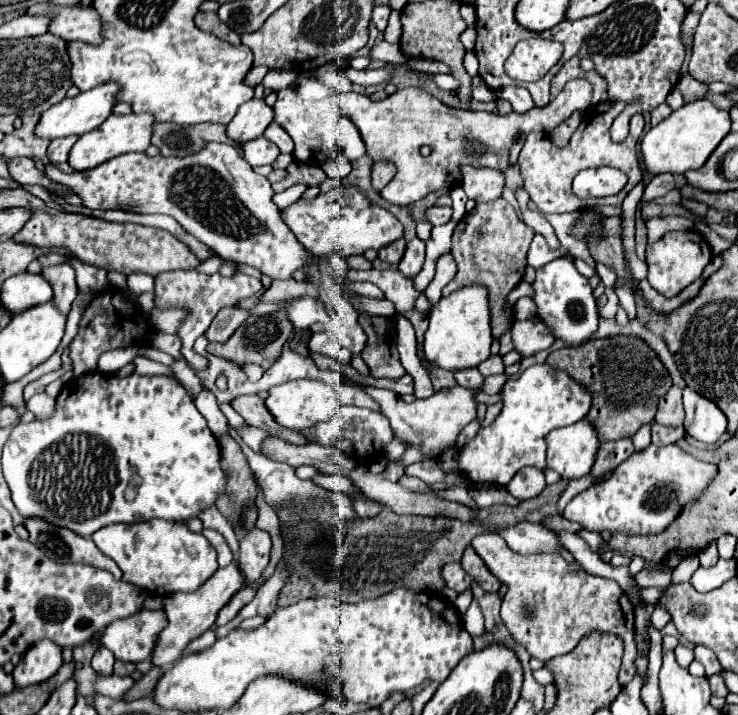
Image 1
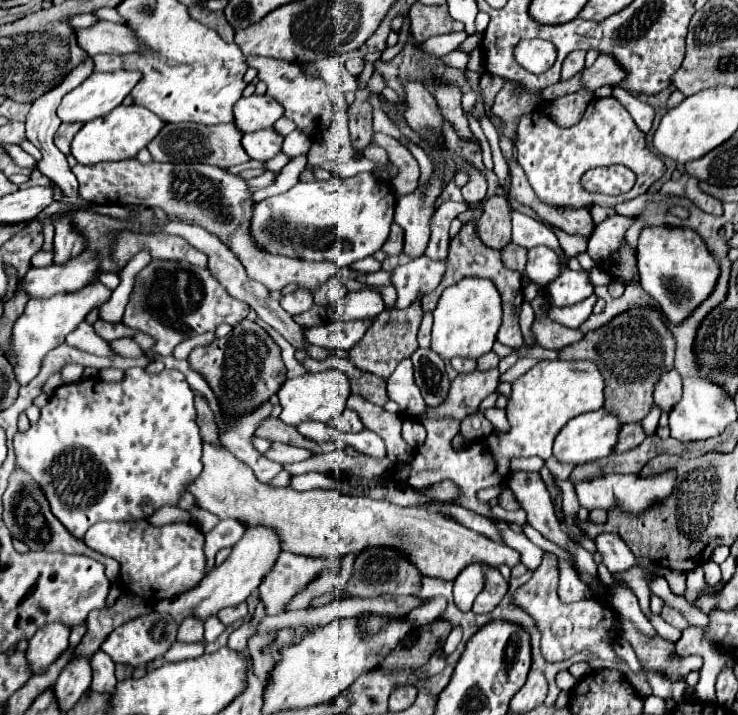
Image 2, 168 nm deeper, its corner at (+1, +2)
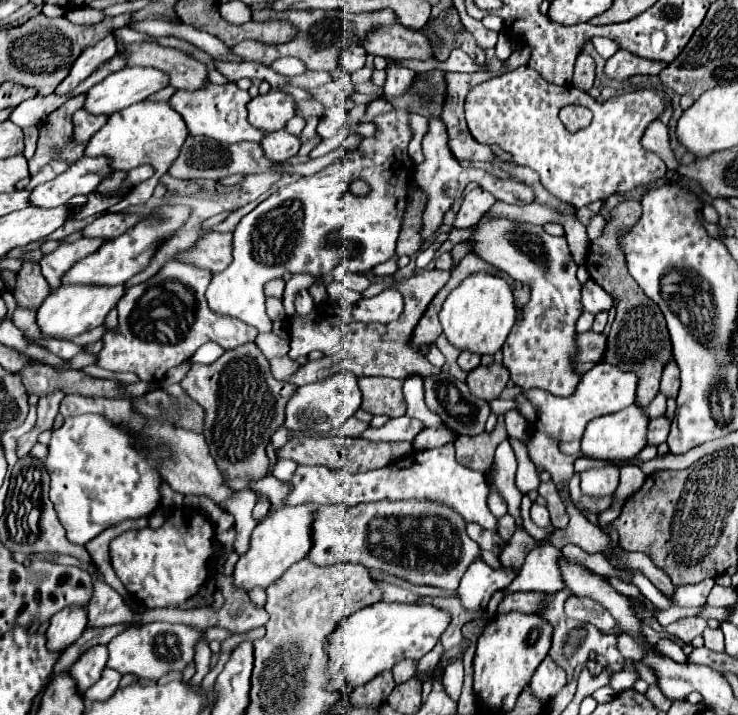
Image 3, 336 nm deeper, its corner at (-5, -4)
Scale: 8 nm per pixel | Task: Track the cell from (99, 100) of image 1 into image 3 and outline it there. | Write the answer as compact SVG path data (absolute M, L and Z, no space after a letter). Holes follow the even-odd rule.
M124 67L116 73L110 73L106 79L102 79L100 83L96 83L94 87L90 87L86 91L86 101L84 101L84 107L88 113L92 115L112 115L112 113L118 113L134 103L140 103L144 101L148 95L160 91L168 87L168 75L158 71L158 69L152 69L152 67Z

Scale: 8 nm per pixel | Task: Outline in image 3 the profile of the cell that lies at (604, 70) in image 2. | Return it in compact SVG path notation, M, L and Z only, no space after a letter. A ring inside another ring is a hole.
M616 51L604 65L604 73L612 81L626 81L634 75L658 75L666 63L650 63L648 59L638 59L628 51Z

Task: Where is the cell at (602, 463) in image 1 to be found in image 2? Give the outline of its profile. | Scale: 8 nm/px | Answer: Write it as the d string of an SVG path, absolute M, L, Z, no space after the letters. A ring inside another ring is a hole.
M628 423L628 425L622 425L620 439L618 439L618 445L616 445L616 451L614 451L614 453L630 451L630 449L638 447L644 439L646 439L646 433L644 433L644 429L642 429L640 423Z

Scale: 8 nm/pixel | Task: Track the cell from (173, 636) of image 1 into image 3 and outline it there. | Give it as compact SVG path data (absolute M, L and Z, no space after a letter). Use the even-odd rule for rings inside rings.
M296 505L296 507L282 507L268 515L262 523L256 525L256 529L250 535L250 547L244 555L240 555L236 567L234 567L234 585L244 591L252 591L254 587L270 587L276 579L284 575L284 571L294 565L296 561L304 559L306 553L310 551L312 539L310 539L310 529L312 529L312 519L314 519L316 505Z

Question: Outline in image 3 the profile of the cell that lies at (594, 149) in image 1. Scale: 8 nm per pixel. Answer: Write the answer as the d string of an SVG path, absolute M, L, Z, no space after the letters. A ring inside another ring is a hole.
M518 67L500 77L492 77L476 85L466 97L466 121L472 137L486 145L498 143L504 151L512 153L514 163L532 167L550 195L576 209L612 195L624 197L636 187L650 185L664 177L666 163L640 145L646 125L654 121L662 109L662 97L648 89L596 103L587 92L578 91L574 85L558 87L546 83L538 71L530 67ZM572 104L586 105L594 113L592 123L578 133L566 131L558 119L558 111ZM490 127L494 127L494 139L490 139Z

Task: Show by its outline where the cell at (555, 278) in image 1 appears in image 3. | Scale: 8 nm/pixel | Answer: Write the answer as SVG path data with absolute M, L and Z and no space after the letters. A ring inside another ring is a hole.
M588 279L582 285L582 309L588 313L598 313L598 311L608 311L612 307L612 297L606 295L606 291L592 279Z

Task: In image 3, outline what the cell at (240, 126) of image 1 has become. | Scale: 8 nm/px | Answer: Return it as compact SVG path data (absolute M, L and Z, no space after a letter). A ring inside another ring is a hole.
M272 89L266 95L258 95L248 103L248 123L264 133L284 129L284 125L294 117L292 95Z

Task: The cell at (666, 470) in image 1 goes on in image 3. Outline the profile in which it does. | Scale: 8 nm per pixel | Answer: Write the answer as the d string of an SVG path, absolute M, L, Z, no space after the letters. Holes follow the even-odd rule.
M614 467L604 469L588 469L580 473L580 489L584 495L590 497L608 497L614 495L618 487L620 473Z

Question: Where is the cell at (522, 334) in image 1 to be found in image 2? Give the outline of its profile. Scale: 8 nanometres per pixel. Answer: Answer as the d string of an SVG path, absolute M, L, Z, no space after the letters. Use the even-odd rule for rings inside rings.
M538 317L532 325L532 331L534 331L536 343L540 347L554 349L554 351L560 351L560 349L564 349L564 347L568 347L584 337L584 331L564 327L548 317Z

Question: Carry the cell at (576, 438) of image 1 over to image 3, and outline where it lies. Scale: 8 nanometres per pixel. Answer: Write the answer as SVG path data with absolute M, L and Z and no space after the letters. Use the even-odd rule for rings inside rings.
M630 405L610 415L602 415L598 419L592 419L584 431L580 453L590 459L630 459L646 445L644 441L646 423L648 423L648 415L636 405Z

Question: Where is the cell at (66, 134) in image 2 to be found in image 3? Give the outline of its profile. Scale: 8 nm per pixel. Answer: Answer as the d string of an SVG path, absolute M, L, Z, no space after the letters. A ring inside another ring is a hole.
M78 109L72 117L74 123L74 141L76 143L86 143L104 123L106 119L102 119L102 115L86 115L86 111Z

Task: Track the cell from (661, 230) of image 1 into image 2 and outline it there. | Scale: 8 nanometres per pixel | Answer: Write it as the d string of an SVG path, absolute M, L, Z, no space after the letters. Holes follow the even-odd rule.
M614 215L598 223L588 241L588 255L596 263L600 263L606 257L611 257L620 247L625 238L626 229L632 223L634 223L632 217L622 217L622 215Z

